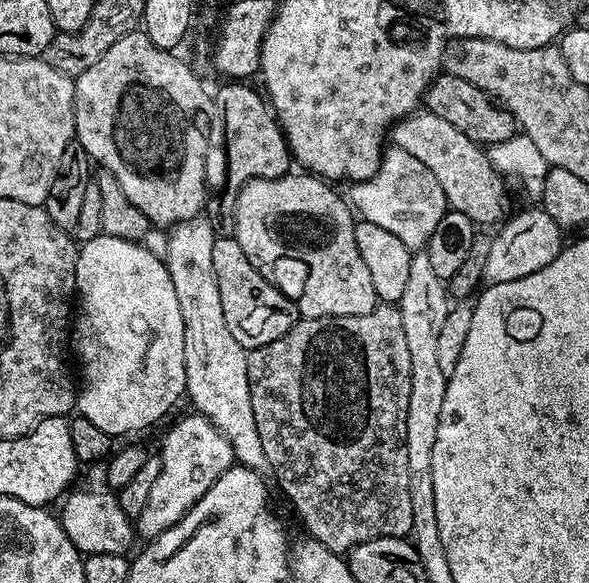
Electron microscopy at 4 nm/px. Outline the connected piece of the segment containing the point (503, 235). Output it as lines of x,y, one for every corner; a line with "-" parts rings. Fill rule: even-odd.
539,206
528,208
525,212
509,215
499,225
498,231
492,236
490,254
486,254
486,270
484,284
501,284
514,282
514,278
526,278
526,274
534,274
534,270
542,270
542,266
550,266
554,258
558,258
562,247
562,230
550,214
546,214

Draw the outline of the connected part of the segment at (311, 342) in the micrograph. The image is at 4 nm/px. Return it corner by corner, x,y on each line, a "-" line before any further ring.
377,303
370,314
357,316
323,316
322,318
297,319
295,326
282,338
248,353
248,385
250,406
254,410
254,426
258,426
258,438
262,438
263,459
268,460
282,491
296,507
300,520
309,537
332,552
347,554
354,546
383,536
407,537
412,530
416,513
410,510
410,466
406,462
406,414
410,406
410,349
406,346
406,330
402,330
402,314
399,307

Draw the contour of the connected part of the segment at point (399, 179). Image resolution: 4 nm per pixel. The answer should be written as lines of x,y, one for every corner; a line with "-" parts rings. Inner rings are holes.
395,146
385,151
380,169
369,180
353,183
349,188
352,189
346,192
346,196
359,219
390,230
390,234
406,242
406,246
413,250
427,245
430,234
434,234
434,226
442,222
448,208
448,199
438,184
438,178
426,170
418,158

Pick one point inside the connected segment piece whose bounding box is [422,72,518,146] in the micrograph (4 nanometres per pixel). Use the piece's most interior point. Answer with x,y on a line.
467,108

